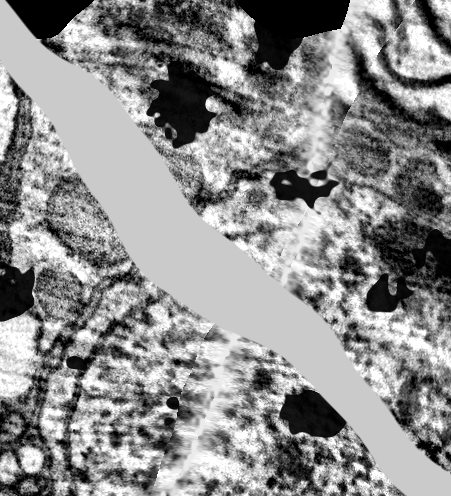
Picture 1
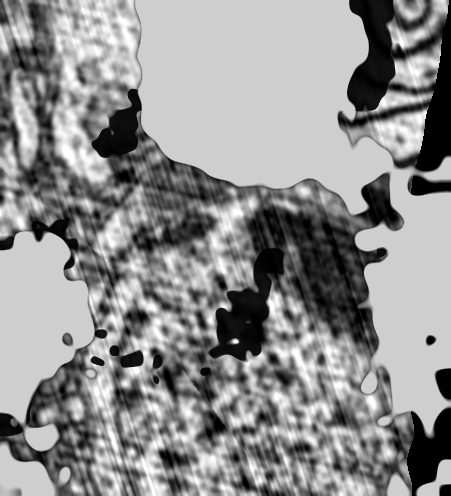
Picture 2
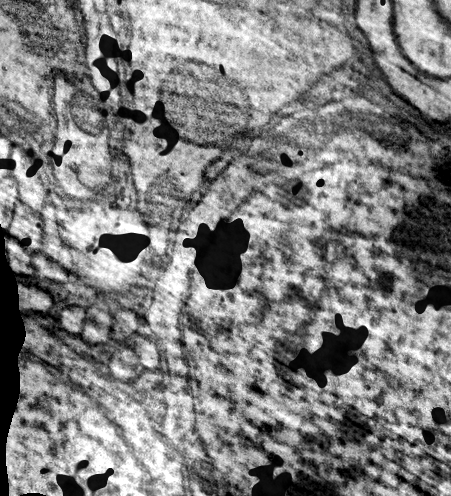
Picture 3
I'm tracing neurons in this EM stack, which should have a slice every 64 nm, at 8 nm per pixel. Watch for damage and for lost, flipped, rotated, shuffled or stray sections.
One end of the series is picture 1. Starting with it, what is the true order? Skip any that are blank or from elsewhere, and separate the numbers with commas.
1, 3, 2

